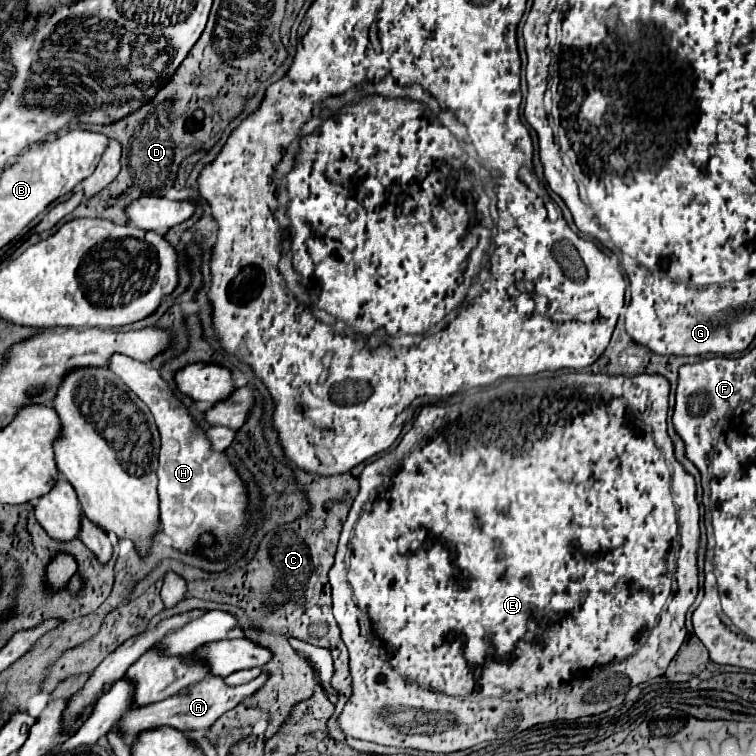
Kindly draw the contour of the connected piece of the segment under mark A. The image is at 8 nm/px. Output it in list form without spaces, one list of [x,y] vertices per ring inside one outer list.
[[[262,670],[262,674],[248,682],[248,684],[240,684],[240,686],[228,686],[224,682],[224,678],[210,678],[210,680],[202,680],[194,686],[188,686],[186,690],[182,690],[180,694],[172,696],[172,698],[166,698],[166,700],[160,700],[160,702],[154,702],[154,704],[148,704],[148,706],[138,706],[138,708],[132,708],[128,710],[120,722],[116,724],[116,730],[120,730],[120,734],[124,734],[124,738],[128,738],[130,742],[134,740],[136,734],[144,732],[144,730],[152,730],[152,728],[158,728],[158,726],[172,726],[176,730],[182,730],[182,732],[194,732],[194,730],[206,730],[210,728],[224,712],[222,712],[222,706],[238,706],[244,698],[256,694],[264,682],[268,680],[268,670]]]

